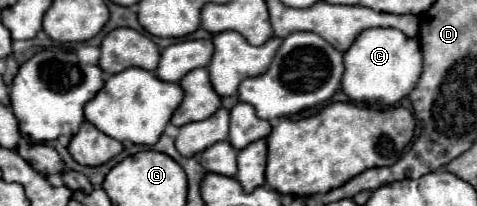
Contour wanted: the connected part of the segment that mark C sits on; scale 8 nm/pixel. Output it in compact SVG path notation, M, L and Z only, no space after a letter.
M373 27L373 29L367 29L367 31L363 31L363 33L359 33L359 37L357 37L357 39L355 39L355 41L353 41L353 45L351 45L351 47L349 47L349 49L347 49L347 51L345 51L345 55L343 55L343 65L345 65L345 71L343 71L343 77L341 77L341 89L343 89L343 93L345 93L345 95L347 95L347 97L349 97L349 99L353 99L353 101L354 101L354 102L357 102L357 103L360 103L360 101L361 101L361 103L366 103L366 104L367 104L367 105L369 105L369 104L371 104L371 103L372 103L372 102L374 102L374 101L379 101L379 103L378 103L378 102L377 102L377 103L375 103L375 104L380 104L380 103L383 103L383 105L393 105L393 103L397 103L397 101L401 101L401 99L403 99L403 97L405 97L405 95L409 95L409 93L411 93L411 89L413 89L413 87L415 87L415 83L417 83L417 79L419 79L419 73L421 73L421 49L419 49L419 41L417 41L417 39L411 39L411 37L407 37L407 35L405 35L405 33L401 33L401 31L399 31L399 29L385 29L385 27Z

